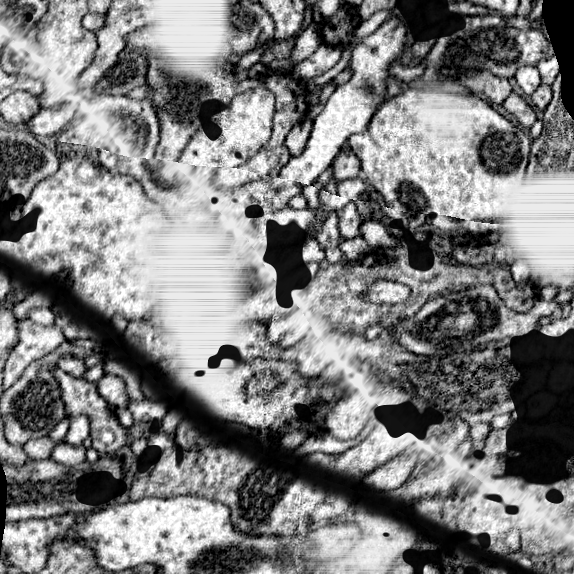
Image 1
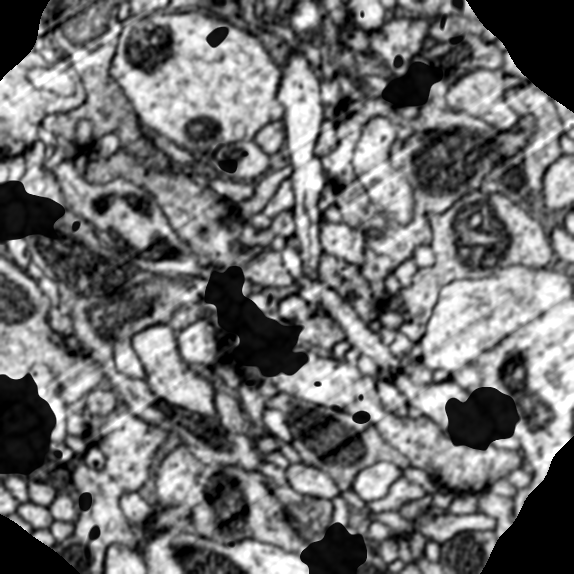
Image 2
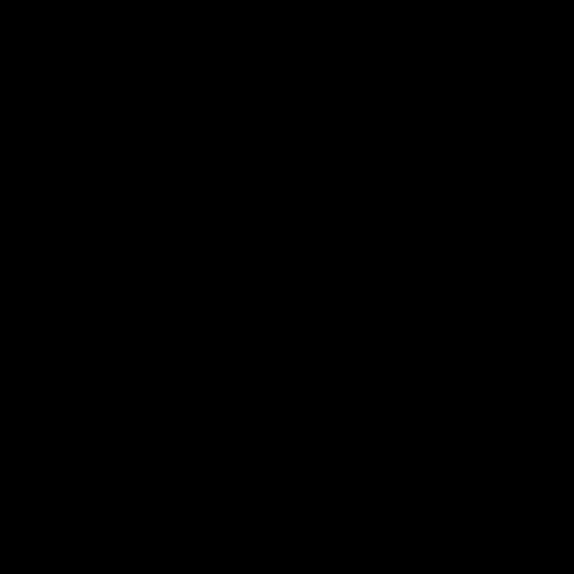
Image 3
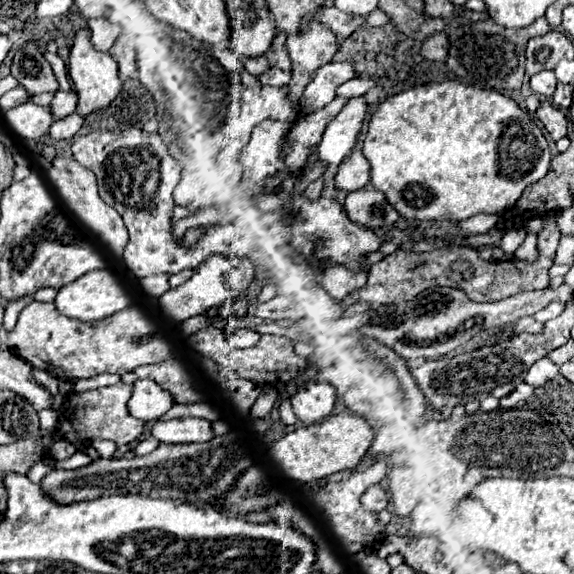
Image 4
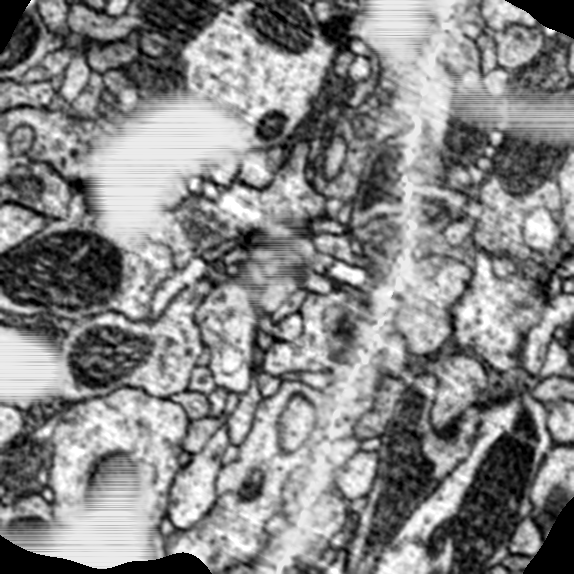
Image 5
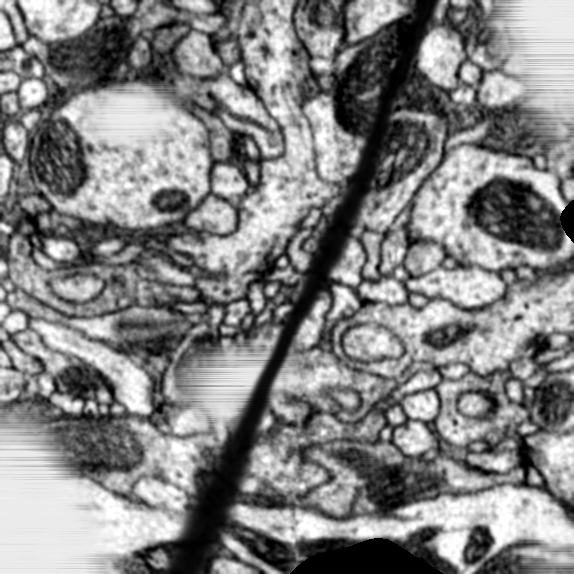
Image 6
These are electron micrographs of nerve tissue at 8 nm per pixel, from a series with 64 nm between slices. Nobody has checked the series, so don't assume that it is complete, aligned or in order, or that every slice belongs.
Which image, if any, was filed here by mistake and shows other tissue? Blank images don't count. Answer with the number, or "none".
none

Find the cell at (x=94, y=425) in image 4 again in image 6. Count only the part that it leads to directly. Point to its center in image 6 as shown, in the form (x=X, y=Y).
(x=453, y=427)

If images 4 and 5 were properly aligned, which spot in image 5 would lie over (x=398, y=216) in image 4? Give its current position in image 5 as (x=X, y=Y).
(x=281, y=147)

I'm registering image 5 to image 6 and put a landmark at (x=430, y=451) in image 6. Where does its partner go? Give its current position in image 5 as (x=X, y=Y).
(x=361, y=501)

